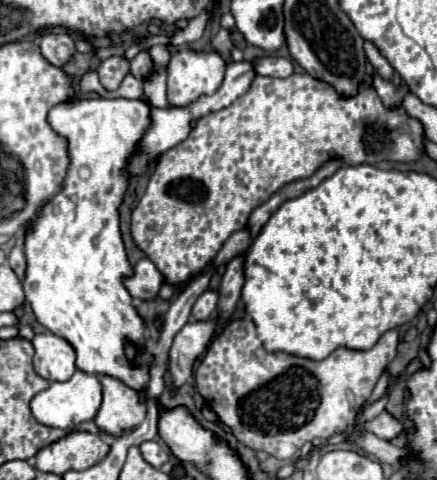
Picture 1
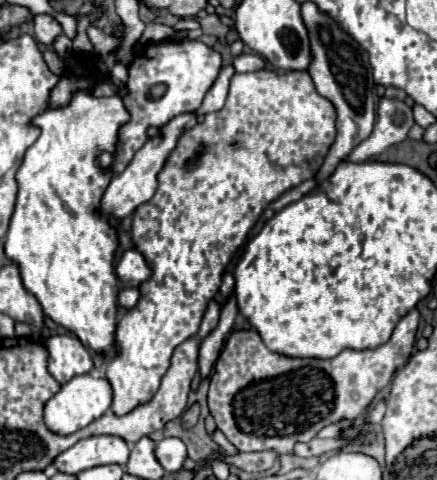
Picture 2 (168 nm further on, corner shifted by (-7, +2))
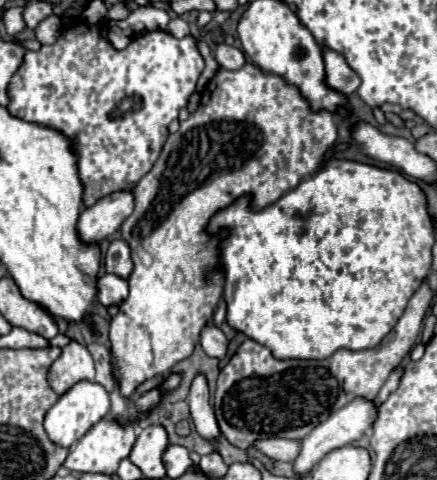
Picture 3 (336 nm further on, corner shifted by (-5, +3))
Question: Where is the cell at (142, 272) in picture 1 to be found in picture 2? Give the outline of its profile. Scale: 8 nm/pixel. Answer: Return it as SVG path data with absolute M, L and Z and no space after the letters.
M128 249L116 265L116 275L122 287L140 287L140 283L150 277L150 267L136 249Z

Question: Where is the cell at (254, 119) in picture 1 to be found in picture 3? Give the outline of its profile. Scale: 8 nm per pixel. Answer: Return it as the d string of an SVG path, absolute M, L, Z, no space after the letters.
M248 62L244 68L240 70L224 70L220 68L214 78L210 80L210 84L206 86L206 90L202 92L202 102L200 102L200 108L190 114L188 120L180 122L180 128L176 134L170 134L162 146L162 152L156 160L156 164L152 166L152 170L136 184L134 188L134 196L136 196L136 208L134 212L122 222L122 238L128 242L128 246L132 248L132 260L134 260L134 270L128 278L128 284L130 284L130 294L128 298L124 300L124 304L120 306L118 314L112 318L110 322L110 354L112 354L112 376L118 384L118 392L120 396L128 398L142 382L154 378L156 374L164 374L164 372L170 372L170 368L174 364L178 364L180 360L188 358L198 342L198 336L200 336L200 330L204 328L204 324L208 324L212 320L212 314L214 314L214 308L222 296L222 290L224 290L224 270L222 270L222 260L220 260L220 242L226 240L228 232L220 230L220 232L208 232L208 222L212 220L212 216L224 208L228 208L230 204L234 204L238 198L242 196L250 196L250 208L252 210L262 210L274 202L278 202L286 192L294 190L300 180L304 180L306 176L310 176L322 162L326 150L330 146L334 146L336 142L336 122L334 122L334 116L326 110L312 110L310 108L310 102L300 94L298 86L294 84L288 84L286 80L282 80L282 76L274 76L270 72L264 72L260 70L258 66L254 66L252 62Z

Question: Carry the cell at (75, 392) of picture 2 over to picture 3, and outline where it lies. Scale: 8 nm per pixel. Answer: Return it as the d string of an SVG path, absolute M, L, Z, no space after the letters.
M76 382L68 392L64 392L58 402L46 412L44 428L50 436L50 440L58 446L70 448L74 442L78 442L96 422L100 422L110 412L110 396L98 382Z

